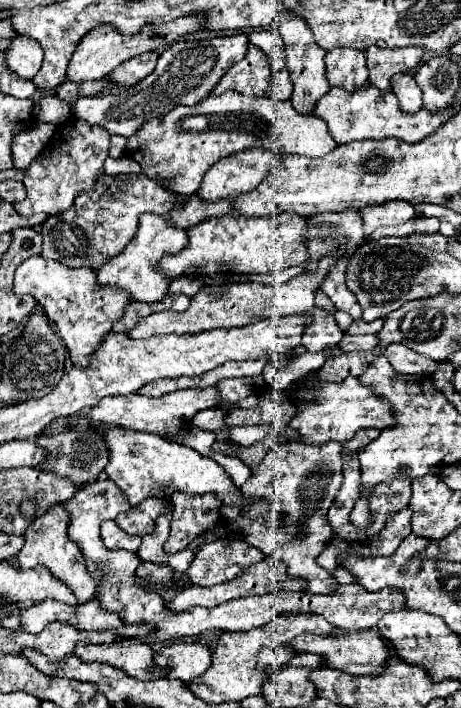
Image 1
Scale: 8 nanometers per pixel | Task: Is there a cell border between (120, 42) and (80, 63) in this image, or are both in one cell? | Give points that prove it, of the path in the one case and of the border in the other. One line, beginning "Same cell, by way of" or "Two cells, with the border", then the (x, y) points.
Same cell, by way of (100, 53)

